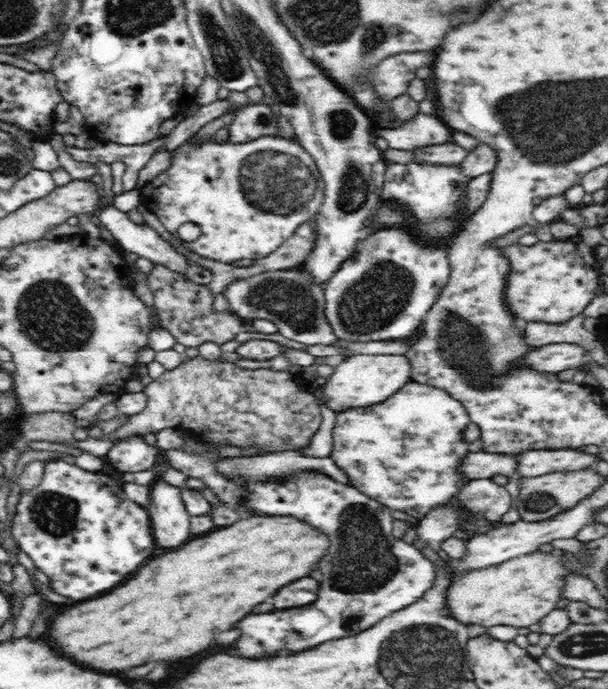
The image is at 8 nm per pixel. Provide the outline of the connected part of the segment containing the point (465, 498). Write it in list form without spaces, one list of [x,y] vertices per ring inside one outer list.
[[[489,478],[470,479],[456,492],[451,503],[432,508],[432,512],[422,518],[421,523],[414,529],[420,540],[430,545],[435,551],[441,550],[441,543],[451,538],[464,524],[477,520],[498,521],[510,510],[512,496],[500,485]]]

